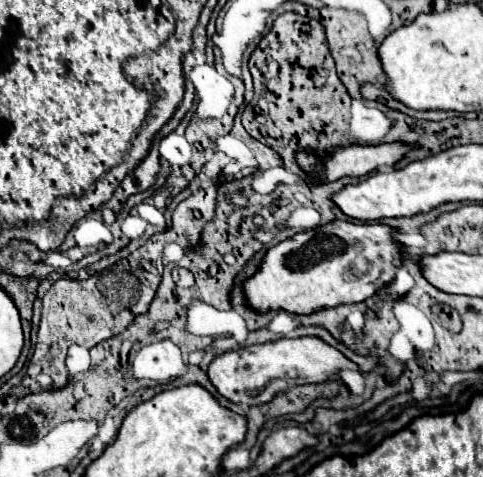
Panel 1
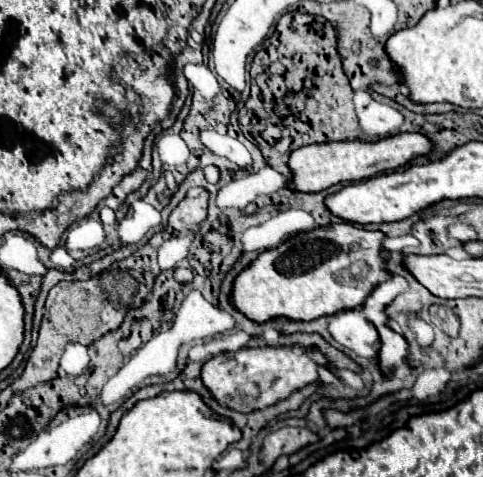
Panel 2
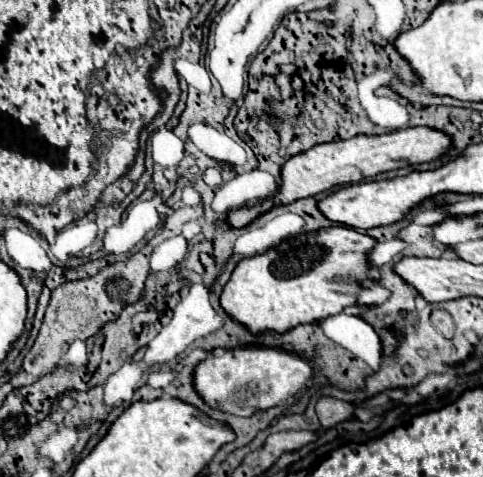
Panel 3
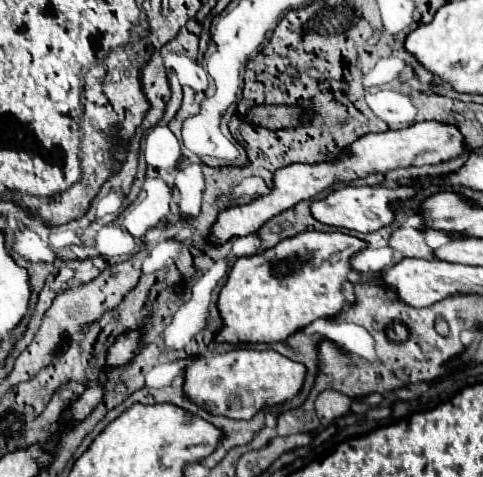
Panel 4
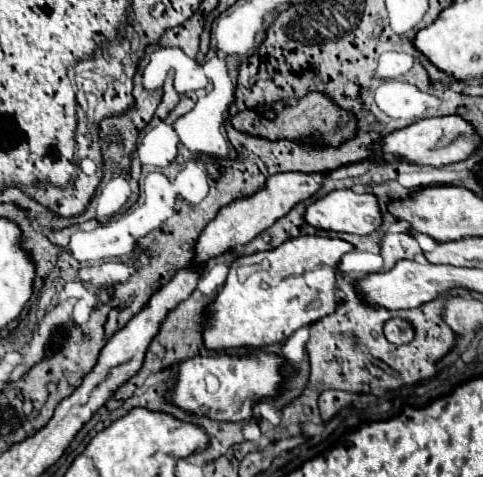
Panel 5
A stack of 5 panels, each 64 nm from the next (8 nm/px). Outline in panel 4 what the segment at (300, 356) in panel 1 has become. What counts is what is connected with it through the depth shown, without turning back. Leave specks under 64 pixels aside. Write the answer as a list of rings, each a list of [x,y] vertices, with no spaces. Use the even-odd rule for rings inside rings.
[[[232,350],[212,358],[200,356],[186,366],[184,374],[184,396],[202,406],[214,416],[226,416],[234,420],[252,420],[252,416],[266,408],[282,404],[292,398],[302,382],[306,368],[276,350]]]

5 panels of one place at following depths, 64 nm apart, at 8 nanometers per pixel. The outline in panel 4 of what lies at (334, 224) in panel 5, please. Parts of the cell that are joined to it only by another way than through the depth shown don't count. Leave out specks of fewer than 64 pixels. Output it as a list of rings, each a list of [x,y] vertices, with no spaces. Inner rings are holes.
[[[344,186],[342,190],[334,190],[330,192],[326,198],[322,200],[314,200],[310,206],[310,212],[314,216],[314,220],[326,224],[326,226],[334,226],[334,228],[346,228],[346,230],[354,230],[354,232],[374,232],[380,230],[382,226],[388,226],[392,222],[392,212],[388,208],[388,202],[394,200],[406,200],[414,196],[414,188],[410,186],[396,186],[396,188],[384,188],[384,186]]]

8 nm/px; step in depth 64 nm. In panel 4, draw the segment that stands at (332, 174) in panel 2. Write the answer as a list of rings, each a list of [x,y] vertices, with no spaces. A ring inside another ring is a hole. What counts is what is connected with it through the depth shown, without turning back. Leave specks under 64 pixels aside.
[[[436,120],[416,122],[402,130],[388,130],[382,134],[368,134],[356,140],[340,158],[334,162],[322,164],[290,164],[286,168],[276,170],[272,192],[258,196],[256,200],[240,206],[230,206],[218,214],[216,224],[212,224],[212,240],[216,244],[226,244],[234,236],[250,236],[256,234],[270,218],[286,212],[302,200],[310,200],[322,190],[326,190],[334,182],[348,182],[372,172],[388,172],[404,166],[424,166],[424,164],[440,164],[452,158],[458,158],[464,152],[464,136],[460,136],[460,128],[456,124],[440,124]]]

